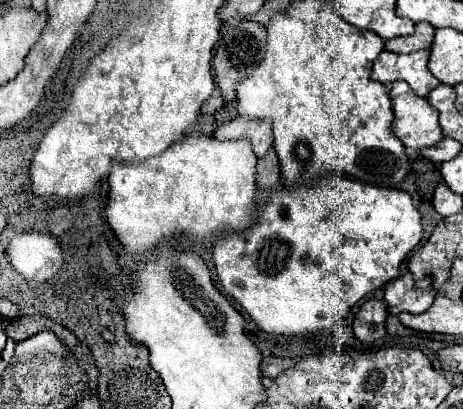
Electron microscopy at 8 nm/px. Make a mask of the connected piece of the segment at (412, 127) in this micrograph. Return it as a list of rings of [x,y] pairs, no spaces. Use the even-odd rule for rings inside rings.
[[[394,81],[390,85],[390,99],[394,105],[394,135],[408,149],[434,147],[444,139],[438,111],[428,103],[428,99],[418,97],[406,81]]]

